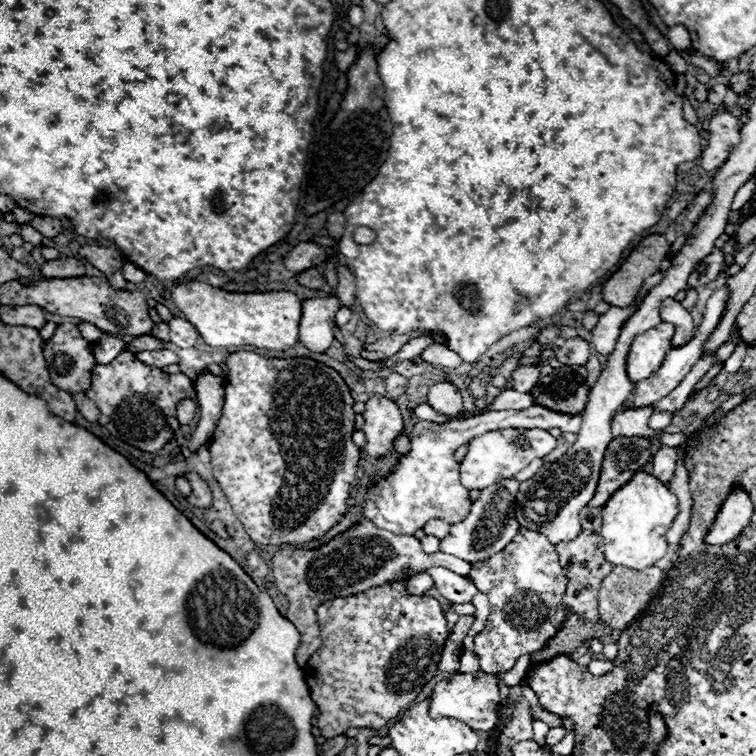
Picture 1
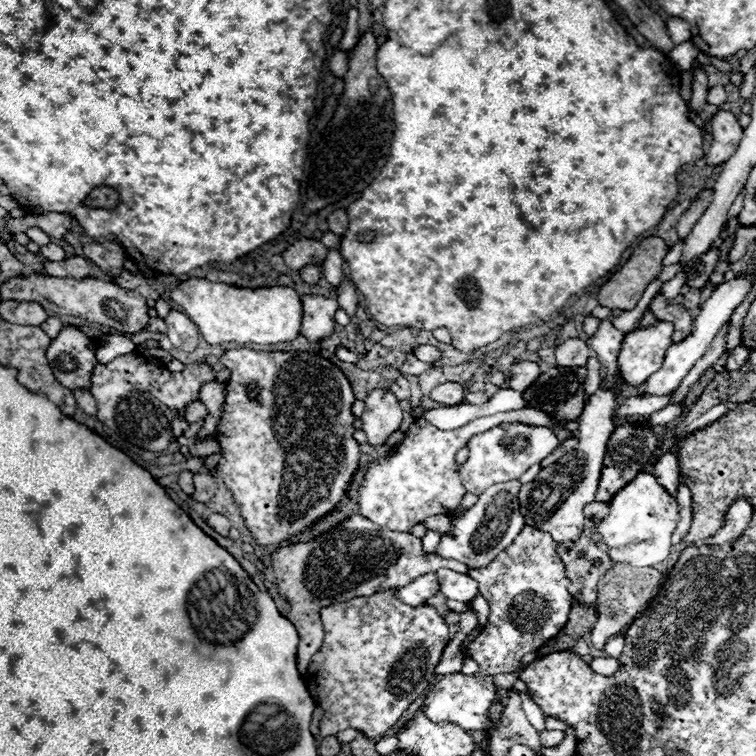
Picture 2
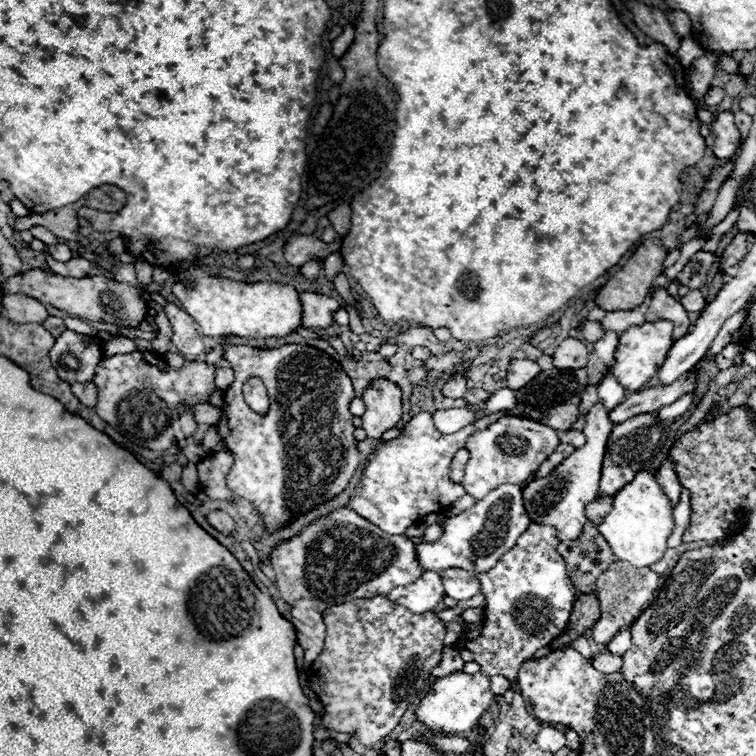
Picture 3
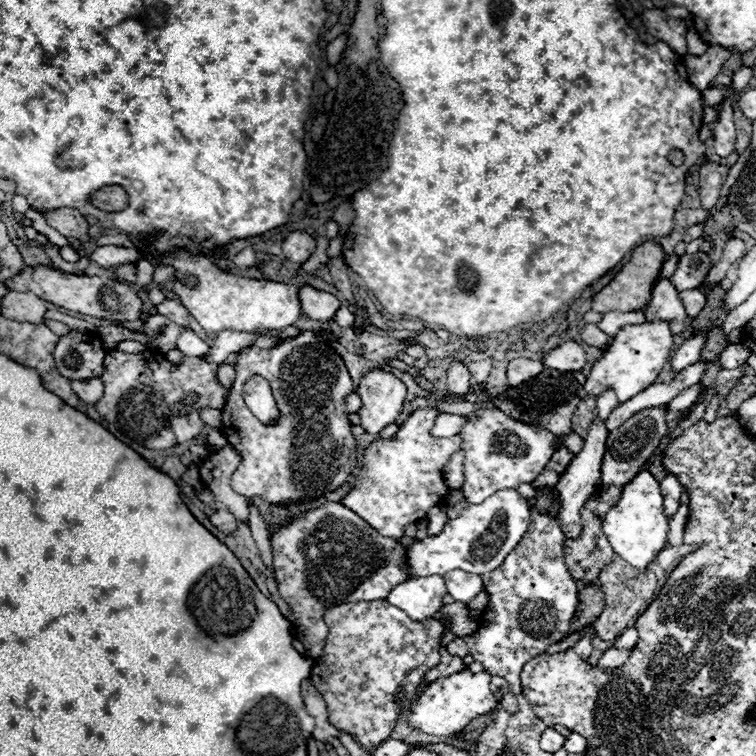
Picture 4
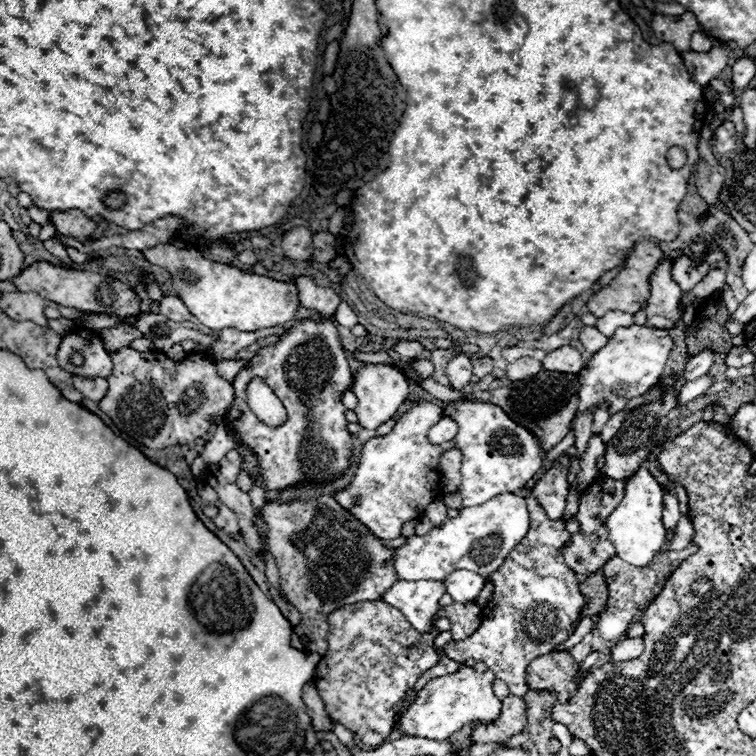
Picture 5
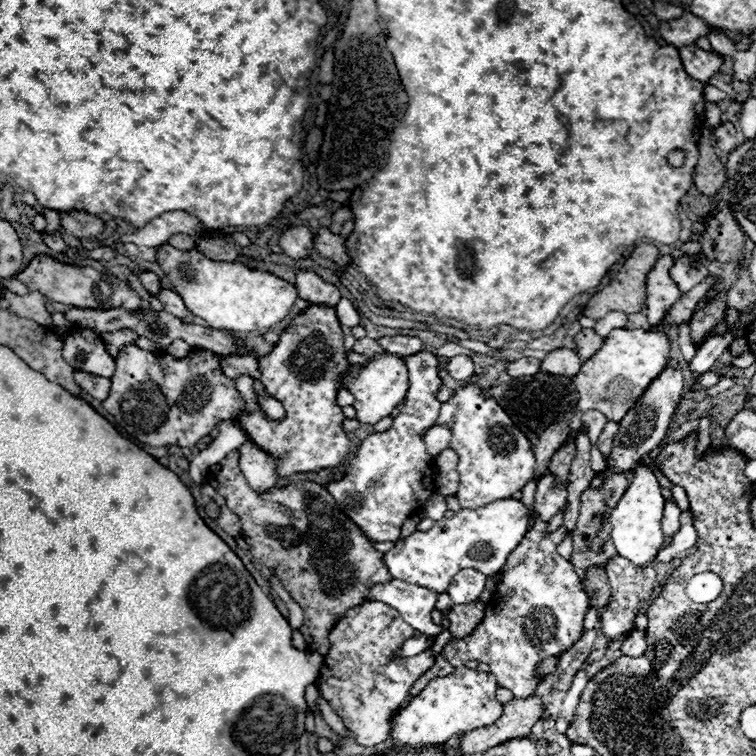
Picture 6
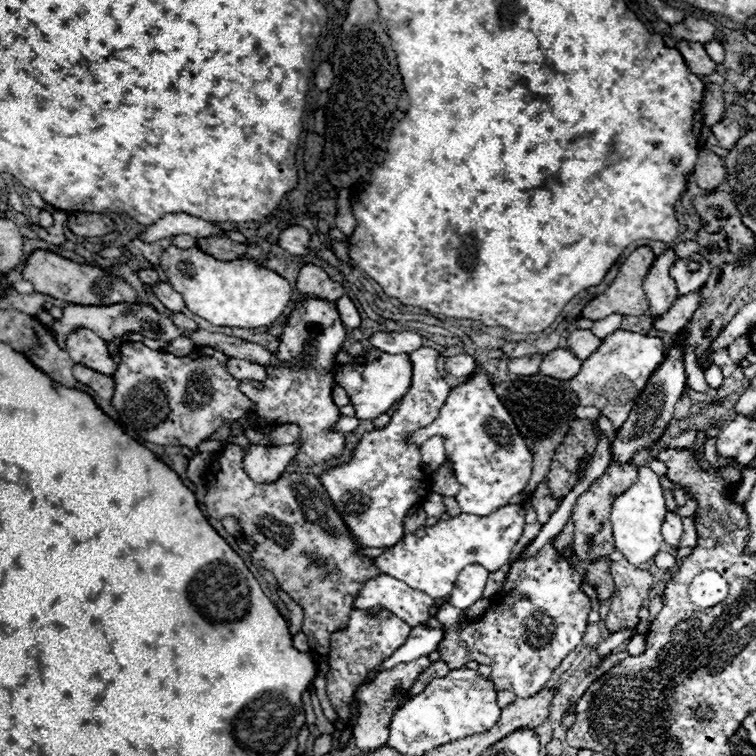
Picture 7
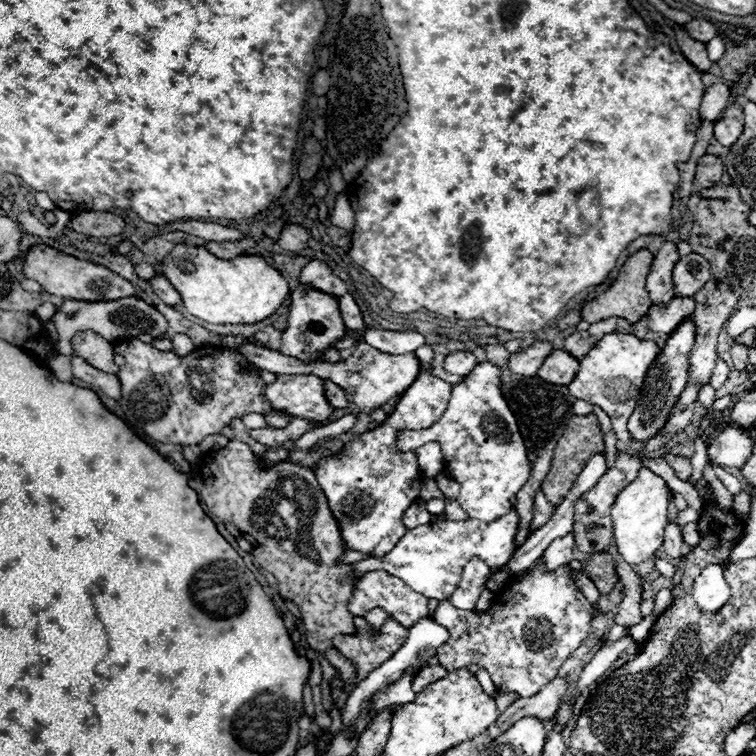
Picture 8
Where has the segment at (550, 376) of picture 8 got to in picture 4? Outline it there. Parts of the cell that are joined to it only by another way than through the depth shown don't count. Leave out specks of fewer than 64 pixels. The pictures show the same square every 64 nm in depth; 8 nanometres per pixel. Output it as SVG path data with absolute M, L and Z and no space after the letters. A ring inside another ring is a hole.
M566 342L544 356L544 366L562 370L562 372L578 372L586 364L586 352L576 342Z

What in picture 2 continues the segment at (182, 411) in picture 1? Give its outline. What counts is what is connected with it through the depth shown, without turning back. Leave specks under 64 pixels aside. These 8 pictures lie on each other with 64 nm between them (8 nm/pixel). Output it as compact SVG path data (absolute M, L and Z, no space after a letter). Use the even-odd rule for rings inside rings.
M192 402L186 408L186 416L188 416L190 422L200 422L200 420L204 420L208 416L208 410L206 410L206 406L202 402Z

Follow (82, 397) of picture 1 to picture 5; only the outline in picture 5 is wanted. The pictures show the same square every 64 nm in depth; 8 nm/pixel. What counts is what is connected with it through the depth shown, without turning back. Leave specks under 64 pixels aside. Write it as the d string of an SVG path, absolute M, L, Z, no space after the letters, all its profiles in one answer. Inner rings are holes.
M74 376L74 384L76 384L76 390L78 392L84 392L84 396L88 400L94 400L94 402L100 402L106 392L108 392L108 380L106 378L80 378L80 376Z

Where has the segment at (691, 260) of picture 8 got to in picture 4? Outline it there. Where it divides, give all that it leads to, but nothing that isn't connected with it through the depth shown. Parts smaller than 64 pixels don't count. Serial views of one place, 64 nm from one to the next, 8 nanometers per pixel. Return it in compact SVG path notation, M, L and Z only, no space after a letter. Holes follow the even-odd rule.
M696 252L696 254L684 254L678 260L678 266L672 274L672 284L676 284L676 288L682 290L694 290L698 288L706 274L712 268L712 260L706 252Z

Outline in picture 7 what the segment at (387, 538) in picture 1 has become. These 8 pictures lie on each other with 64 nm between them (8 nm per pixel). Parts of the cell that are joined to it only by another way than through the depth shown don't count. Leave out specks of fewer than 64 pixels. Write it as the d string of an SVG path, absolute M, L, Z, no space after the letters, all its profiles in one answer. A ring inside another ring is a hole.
M228 444L206 468L206 512L218 520L232 516L240 522L248 544L260 546L260 558L254 560L270 570L280 588L304 610L302 632L308 638L310 650L326 656L330 652L330 636L346 628L352 602L364 580L378 576L380 570L372 568L372 558L356 554L360 550L358 544L314 474L282 472L272 484L256 484L244 472L242 462L244 448Z

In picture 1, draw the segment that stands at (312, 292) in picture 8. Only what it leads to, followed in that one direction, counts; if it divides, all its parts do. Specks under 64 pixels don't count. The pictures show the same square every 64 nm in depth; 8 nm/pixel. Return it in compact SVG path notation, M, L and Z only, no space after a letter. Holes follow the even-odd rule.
M248 350L228 354L224 364L228 368L224 408L208 444L214 478L258 546L304 544L320 538L344 516L360 460L360 448L352 442L354 398L344 378L312 358L266 358Z

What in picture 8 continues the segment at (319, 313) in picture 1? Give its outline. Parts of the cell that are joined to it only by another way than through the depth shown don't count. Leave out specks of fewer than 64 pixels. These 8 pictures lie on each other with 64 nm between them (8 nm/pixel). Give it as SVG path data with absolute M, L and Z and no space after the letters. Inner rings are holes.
M322 260L308 262L308 266L304 266L304 270L300 274L300 282L308 284L312 288L318 288L322 292L336 294L336 296L344 296L348 292L348 284L344 280L340 280L338 276L334 276L332 268Z

